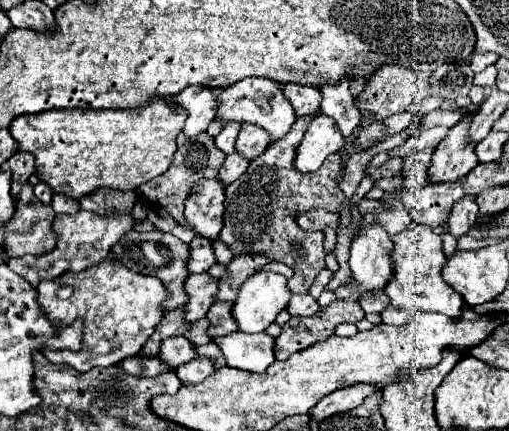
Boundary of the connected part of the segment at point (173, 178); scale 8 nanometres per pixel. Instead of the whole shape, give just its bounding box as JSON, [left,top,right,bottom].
[137,131,227,225]

